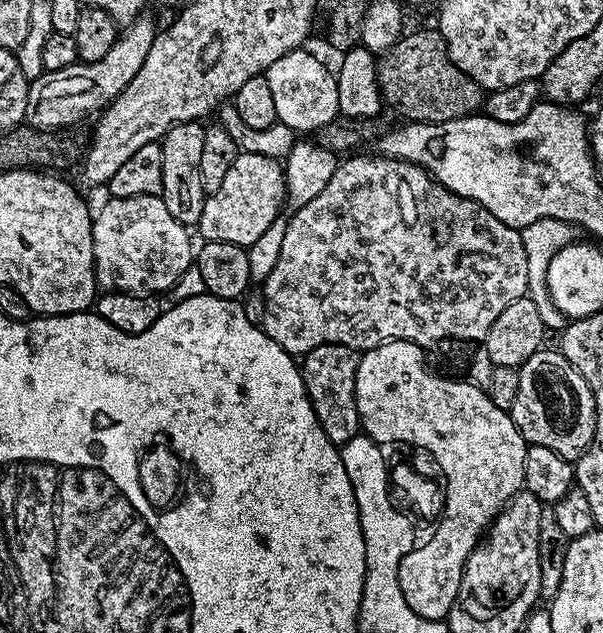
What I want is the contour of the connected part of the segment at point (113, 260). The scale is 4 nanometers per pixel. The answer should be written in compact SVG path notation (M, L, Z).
M135 196L134 198L105 199L105 204L95 209L92 218L92 241L96 282L104 292L134 292L137 294L161 294L172 288L194 264L194 244L188 237L189 229L166 210L166 202L160 196Z

